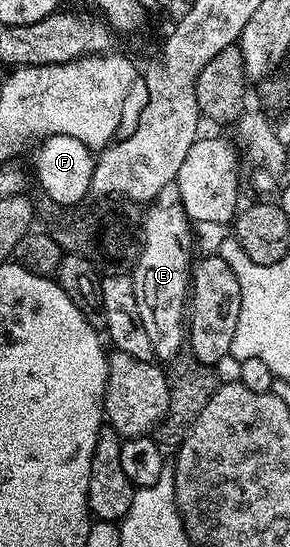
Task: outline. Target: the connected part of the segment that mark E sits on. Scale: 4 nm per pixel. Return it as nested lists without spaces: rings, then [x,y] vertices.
[[[175,186],[165,188],[147,205],[142,216],[144,250],[134,269],[136,297],[142,326],[146,326],[146,335],[150,337],[152,355],[160,362],[175,361],[180,347],[186,344],[186,305],[190,300],[190,277],[194,267],[191,227]]]

